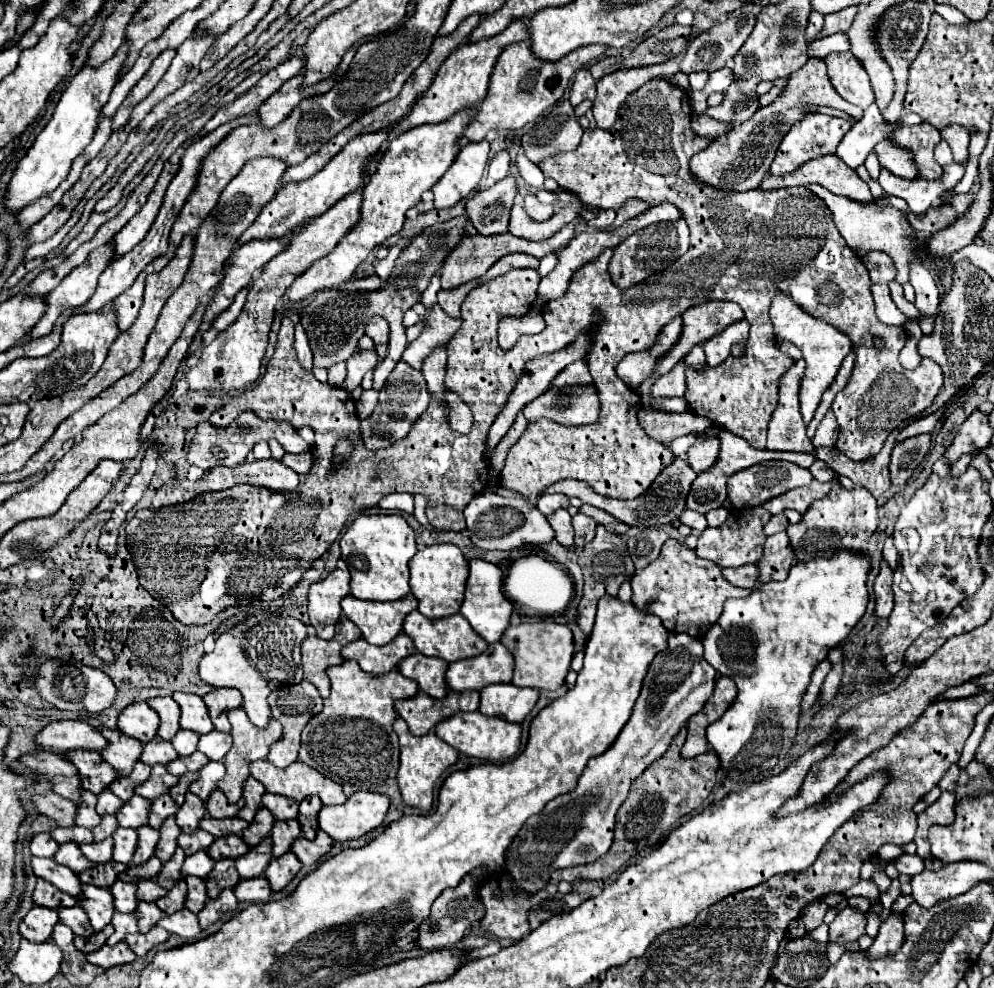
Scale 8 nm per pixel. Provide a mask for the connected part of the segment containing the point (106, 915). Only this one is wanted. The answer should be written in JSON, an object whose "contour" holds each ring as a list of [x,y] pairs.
{"contour":[[[83,885],[83,897],[77,897],[77,901],[79,901],[79,907],[83,907],[83,911],[87,913],[95,931],[101,931],[111,921],[115,907],[113,907],[113,897],[109,889]]]}

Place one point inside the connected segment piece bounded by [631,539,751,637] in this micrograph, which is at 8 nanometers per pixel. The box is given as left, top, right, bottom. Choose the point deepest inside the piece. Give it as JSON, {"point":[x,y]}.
{"point":[687,593]}

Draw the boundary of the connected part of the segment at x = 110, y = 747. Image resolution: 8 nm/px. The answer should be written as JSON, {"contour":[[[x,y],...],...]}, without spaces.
{"contour":[[[99,727],[99,731],[103,731],[103,737],[107,737],[107,749],[101,749],[103,759],[119,773],[119,775],[129,775],[135,761],[139,759],[143,745],[139,741],[135,741],[133,737],[127,737],[125,733],[117,731],[117,729],[107,729],[107,727]]]}

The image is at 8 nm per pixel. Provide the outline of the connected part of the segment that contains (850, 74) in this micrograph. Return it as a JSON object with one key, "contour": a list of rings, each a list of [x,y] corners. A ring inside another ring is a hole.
{"contour":[[[829,53],[825,57],[825,63],[829,67],[829,79],[843,99],[863,109],[867,109],[875,101],[869,77],[853,55]]]}

